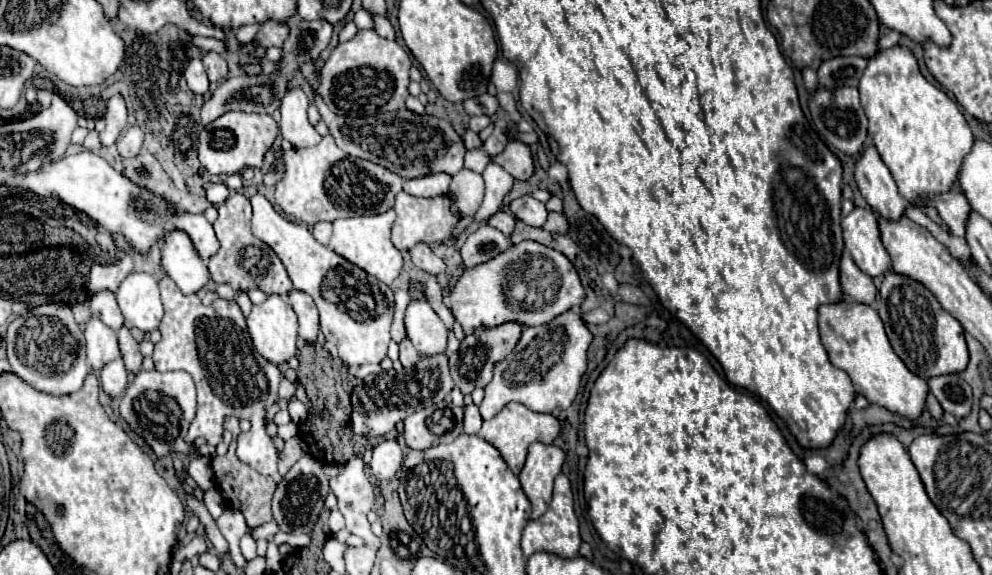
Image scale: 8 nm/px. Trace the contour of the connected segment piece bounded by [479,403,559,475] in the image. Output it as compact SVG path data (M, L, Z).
M507 403L493 419L483 421L483 427L479 431L479 437L485 439L487 443L491 443L503 457L503 461L507 463L507 467L519 475L519 471L523 469L525 463L525 455L527 455L527 447L535 441L541 441L545 445L551 445L553 439L559 433L559 421L553 415L545 415L545 413L533 413L527 407L523 407L521 403Z

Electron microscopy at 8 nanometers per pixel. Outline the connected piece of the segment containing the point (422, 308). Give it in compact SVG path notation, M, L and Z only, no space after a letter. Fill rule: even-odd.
M411 299L405 313L405 327L407 339L415 345L421 357L445 353L449 331L427 301Z

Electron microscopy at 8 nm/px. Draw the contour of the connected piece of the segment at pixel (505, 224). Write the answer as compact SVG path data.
M497 211L497 213L489 219L489 225L497 227L497 229L499 229L501 233L505 233L505 235L511 235L513 225L515 225L515 217L513 217L511 213L507 213L507 211Z

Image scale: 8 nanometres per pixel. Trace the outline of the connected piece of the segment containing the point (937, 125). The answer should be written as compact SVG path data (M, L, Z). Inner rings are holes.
M901 45L877 49L875 55L869 57L863 77L859 81L859 95L861 107L865 109L865 115L869 119L869 135L873 139L873 145L879 151L883 163L895 175L899 193L907 199L915 199L919 195L947 193L955 183L955 175L959 173L959 163L963 161L963 155L971 151L971 143L975 139L957 103L921 75L915 55Z

